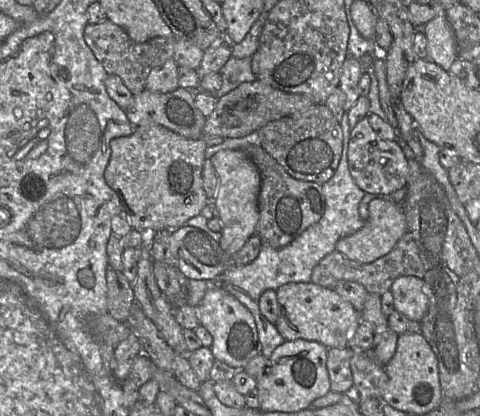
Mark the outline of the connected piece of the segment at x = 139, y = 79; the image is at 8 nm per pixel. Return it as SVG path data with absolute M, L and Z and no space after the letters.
M108 19L100 23L88 24L83 36L86 44L107 73L119 76L133 95L146 89L146 80L152 69L173 58L176 42L175 37L155 37L144 43L136 43L123 28Z

